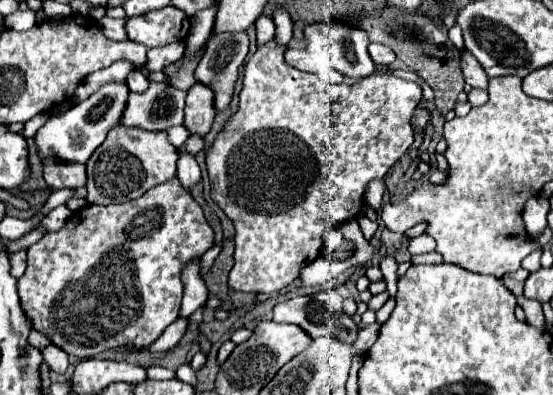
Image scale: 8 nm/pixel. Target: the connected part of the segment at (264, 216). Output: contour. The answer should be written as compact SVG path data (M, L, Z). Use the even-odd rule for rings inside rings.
M274 40L262 46L246 64L244 70L244 80L242 80L242 92L240 92L240 102L238 110L228 118L224 128L218 132L214 144L206 152L206 164L208 164L208 176L210 176L210 186L212 186L212 200L224 210L224 214L234 222L236 228L236 252L234 252L234 268L230 270L230 288L240 290L240 292L254 292L254 294L272 294L288 284L292 284L296 278L300 278L302 268L306 268L310 262L314 262L320 256L322 250L322 234L328 230L328 226L338 226L344 224L352 218L358 218L362 212L364 202L364 192L368 188L368 182L382 178L392 164L396 164L412 146L414 142L414 130L410 126L410 118L414 108L418 106L422 98L422 88L416 82L402 80L390 74L372 74L356 84L326 84L322 82L316 74L310 72L300 72L292 68L290 64L284 62L284 50L282 46L276 46Z

